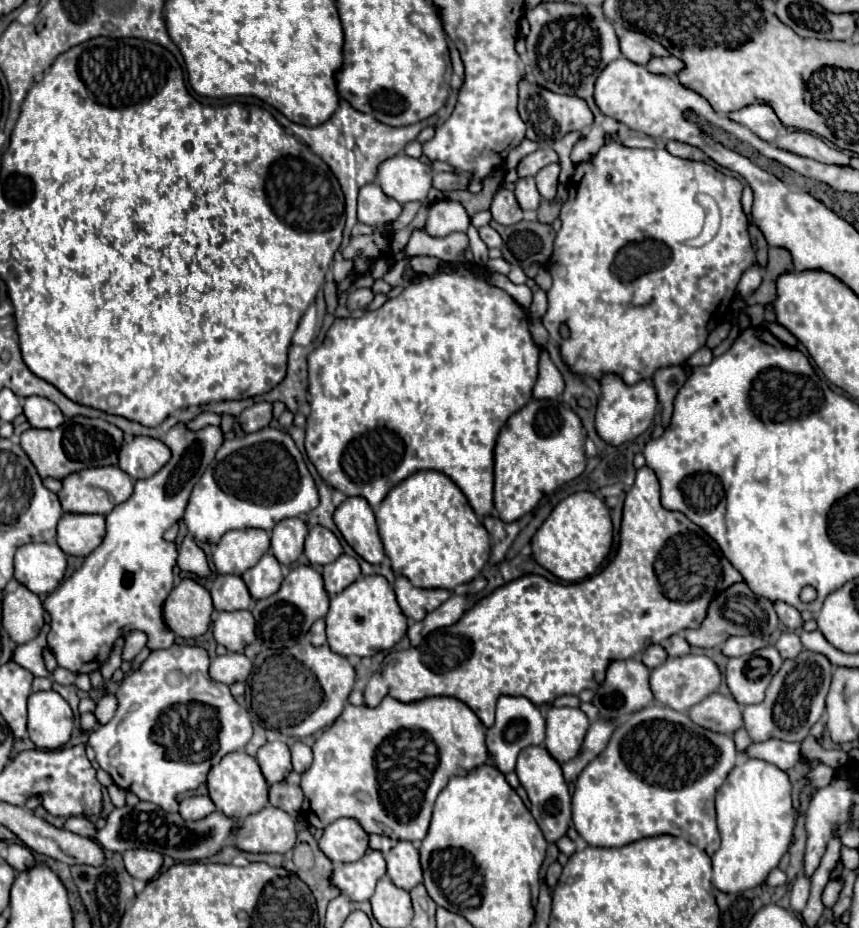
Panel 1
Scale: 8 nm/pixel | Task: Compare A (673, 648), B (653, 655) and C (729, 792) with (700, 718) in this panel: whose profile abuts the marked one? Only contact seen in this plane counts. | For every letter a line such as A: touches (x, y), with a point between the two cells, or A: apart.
A: apart
B: apart
C: apart

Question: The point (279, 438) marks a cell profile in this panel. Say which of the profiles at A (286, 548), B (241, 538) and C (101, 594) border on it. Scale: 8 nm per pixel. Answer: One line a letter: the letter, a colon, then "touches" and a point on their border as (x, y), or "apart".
A: touches (283, 519)
B: touches (242, 528)
C: touches (200, 477)

